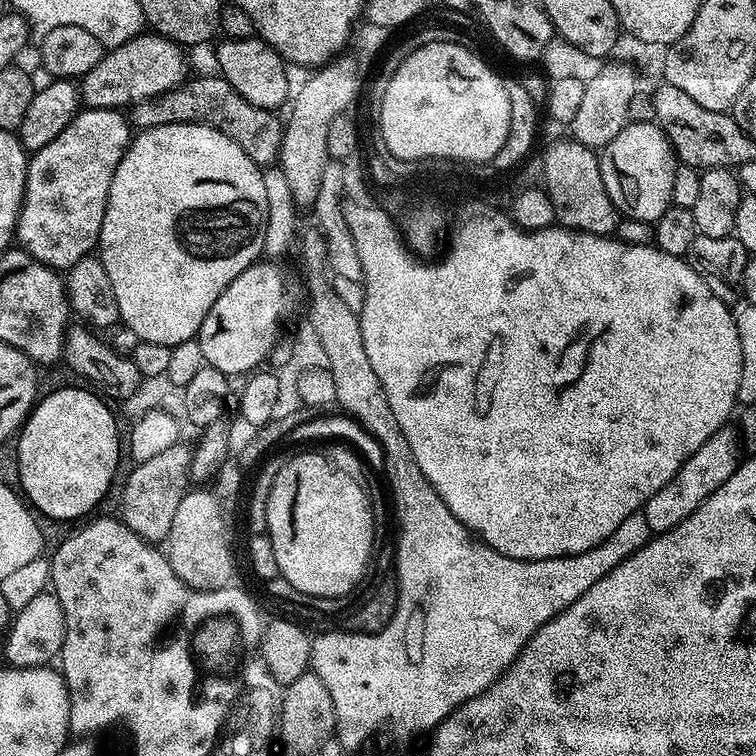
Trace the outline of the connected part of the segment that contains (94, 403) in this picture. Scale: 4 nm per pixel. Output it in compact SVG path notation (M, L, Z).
M60 388L57 392L50 393L44 401L41 399L28 413L28 419L18 432L20 440L18 439L16 444L15 463L20 470L19 487L27 503L36 512L55 520L75 522L79 516L84 516L97 507L111 484L114 468L118 465L119 454L122 451L114 412L103 404L105 401L95 391L84 388Z

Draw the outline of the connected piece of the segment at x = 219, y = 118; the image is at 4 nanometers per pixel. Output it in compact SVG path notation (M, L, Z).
M219 74L200 76L197 80L189 78L174 90L133 104L130 108L130 120L137 129L175 124L205 124L226 134L226 138L238 142L238 146L246 150L249 158L261 166L275 165L280 154L284 124L281 117L279 120L276 115L271 108L246 102L246 98L242 98L242 94L238 94L238 90L234 90L234 86L230 86L230 82L226 82Z

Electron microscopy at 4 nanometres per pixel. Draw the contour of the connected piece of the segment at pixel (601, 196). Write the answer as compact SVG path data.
M565 138L548 148L544 156L544 181L542 187L547 192L550 202L554 206L556 224L573 232L589 232L595 236L612 236L617 224L622 217L617 212L614 202L610 202L610 194L606 194L606 182L602 182L602 170L600 169L599 155L593 149L579 144L577 140Z

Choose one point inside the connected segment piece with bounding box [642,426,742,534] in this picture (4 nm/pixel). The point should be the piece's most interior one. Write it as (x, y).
(717, 458)

